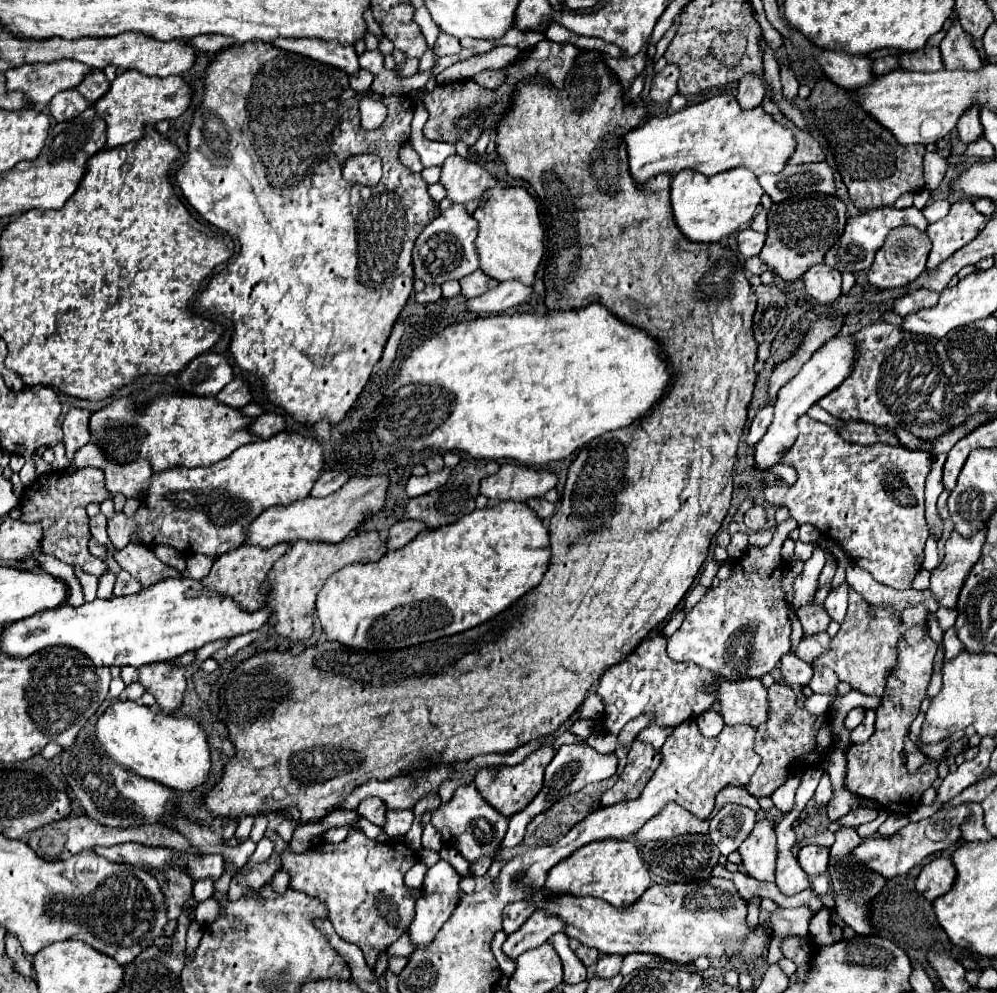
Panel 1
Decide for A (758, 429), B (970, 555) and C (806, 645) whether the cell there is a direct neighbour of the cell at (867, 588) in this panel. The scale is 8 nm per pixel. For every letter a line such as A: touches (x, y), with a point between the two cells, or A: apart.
A: apart
B: touches (934, 597)
C: apart

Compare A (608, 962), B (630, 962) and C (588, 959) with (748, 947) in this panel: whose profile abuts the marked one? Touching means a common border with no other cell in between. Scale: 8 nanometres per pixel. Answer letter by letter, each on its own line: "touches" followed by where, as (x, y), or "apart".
A: touches (612, 954)
B: touches (645, 953)
C: touches (592, 947)

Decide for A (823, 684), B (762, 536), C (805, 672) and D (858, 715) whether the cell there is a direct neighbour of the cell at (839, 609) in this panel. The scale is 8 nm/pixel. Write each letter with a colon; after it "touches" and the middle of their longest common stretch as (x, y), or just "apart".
A: apart
B: apart
C: apart
D: apart

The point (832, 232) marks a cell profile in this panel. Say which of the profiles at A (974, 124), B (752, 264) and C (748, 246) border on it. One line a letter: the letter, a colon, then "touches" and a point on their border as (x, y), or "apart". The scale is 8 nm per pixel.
A: apart
B: touches (764, 262)
C: touches (762, 245)

